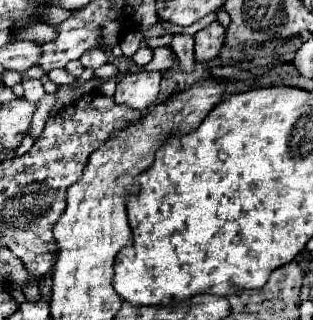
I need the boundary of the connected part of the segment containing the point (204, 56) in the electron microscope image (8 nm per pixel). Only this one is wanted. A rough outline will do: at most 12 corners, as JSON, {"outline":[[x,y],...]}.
{"outline":[[214,21],[194,35],[196,61],[206,65],[224,45],[224,27]]}

